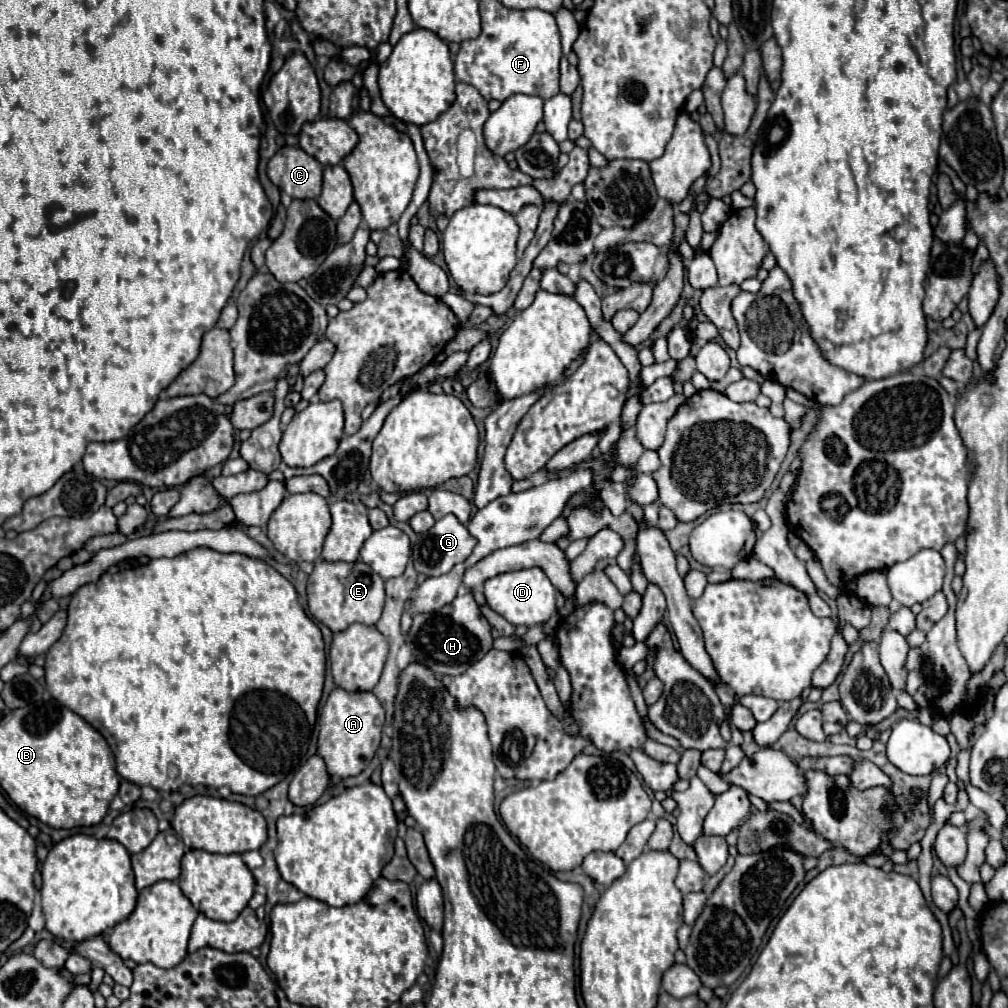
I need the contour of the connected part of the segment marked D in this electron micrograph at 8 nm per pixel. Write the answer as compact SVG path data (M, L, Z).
M529 567L529 569L519 569L511 573L501 573L497 577L491 577L485 581L485 597L489 607L503 615L509 623L513 625L525 625L533 627L537 623L549 621L549 617L555 613L555 587L551 585L549 577L543 573L539 567Z

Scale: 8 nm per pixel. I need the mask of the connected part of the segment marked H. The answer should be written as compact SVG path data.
M471 591L465 595L457 595L439 611L415 615L407 641L413 651L411 661L425 663L425 667L429 667L437 675L437 679L443 675L461 675L465 669L477 663L493 645L489 621L481 615L481 609L475 603Z

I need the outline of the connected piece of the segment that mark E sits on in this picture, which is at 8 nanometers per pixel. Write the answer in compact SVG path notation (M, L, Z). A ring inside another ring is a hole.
M321 561L315 565L313 573L309 575L307 601L309 601L309 613L317 621L327 625L333 633L345 631L353 623L375 625L381 617L385 603L383 579L375 571L371 571L371 567L365 565L363 561L355 561L355 563Z

